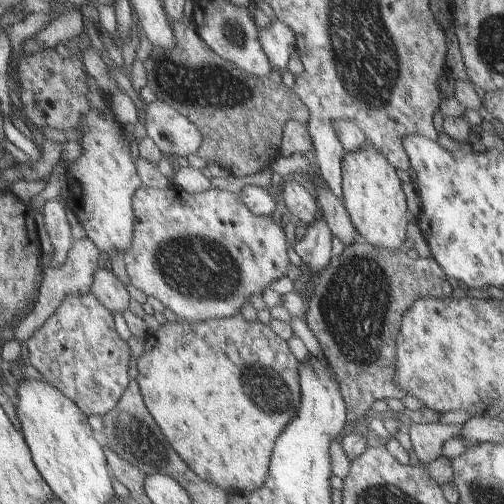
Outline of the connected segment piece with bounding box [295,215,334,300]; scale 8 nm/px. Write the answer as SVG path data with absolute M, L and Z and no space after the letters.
M324 215L318 218L315 223L309 226L303 240L297 241L295 244L295 251L310 268L312 278L308 283L308 289L304 296L307 300L313 292L313 284L317 276L331 264L331 256L333 256L333 240L334 234L329 227L329 222Z

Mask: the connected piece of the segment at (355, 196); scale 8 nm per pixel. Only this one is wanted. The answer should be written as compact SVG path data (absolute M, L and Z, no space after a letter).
M371 144L357 148L357 152L346 152L342 164L343 174L343 202L357 236L361 240L385 250L391 248L391 252L397 252L395 248L401 246L405 240L405 226L407 226L407 210L405 210L405 198L399 186L399 178L393 170L393 166L385 160L381 152L377 152Z

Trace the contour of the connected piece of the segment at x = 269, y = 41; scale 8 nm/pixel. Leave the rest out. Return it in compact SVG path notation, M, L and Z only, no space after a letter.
M273 20L270 27L261 30L261 42L275 70L283 72L287 69L289 58L296 51L296 35L281 20Z

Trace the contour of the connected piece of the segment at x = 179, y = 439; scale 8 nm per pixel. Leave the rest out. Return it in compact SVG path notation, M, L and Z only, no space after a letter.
M241 312L227 320L205 323L178 319L161 325L156 333L148 333L144 352L138 358L137 380L149 412L181 459L212 486L239 494L264 487L276 443L297 418L303 400L301 362L288 342L259 320L246 322Z

